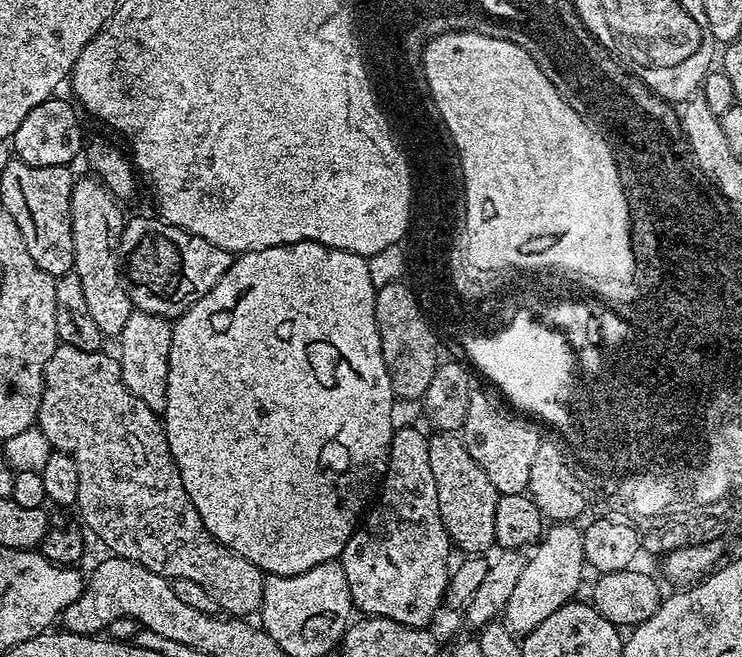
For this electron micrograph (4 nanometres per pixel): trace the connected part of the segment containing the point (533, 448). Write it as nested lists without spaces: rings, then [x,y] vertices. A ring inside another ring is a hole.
[[[480,386],[473,387],[470,411],[466,414],[466,422],[462,429],[462,439],[466,448],[470,450],[471,457],[482,466],[482,470],[486,470],[490,482],[494,482],[497,492],[505,496],[527,489],[531,467],[541,453],[542,428],[527,415],[513,410],[507,403],[500,400],[499,402],[494,397],[487,396]]]

